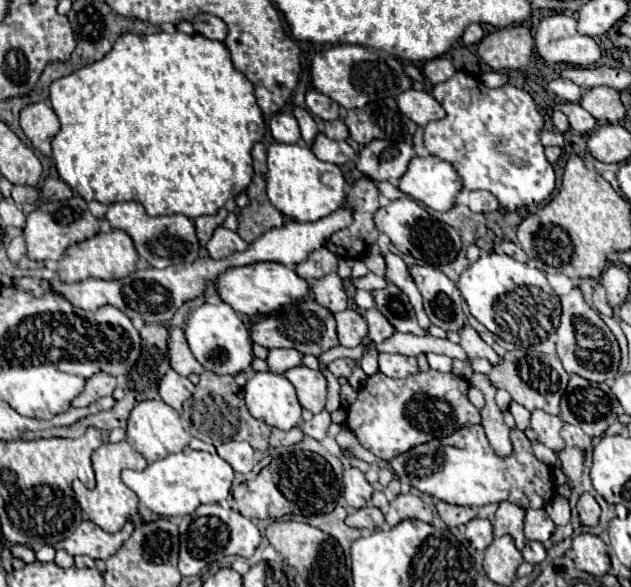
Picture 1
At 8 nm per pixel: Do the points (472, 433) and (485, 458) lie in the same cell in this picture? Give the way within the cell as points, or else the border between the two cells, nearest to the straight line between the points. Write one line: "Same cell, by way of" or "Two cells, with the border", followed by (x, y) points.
Same cell, by way of (479, 448), (482, 460)

